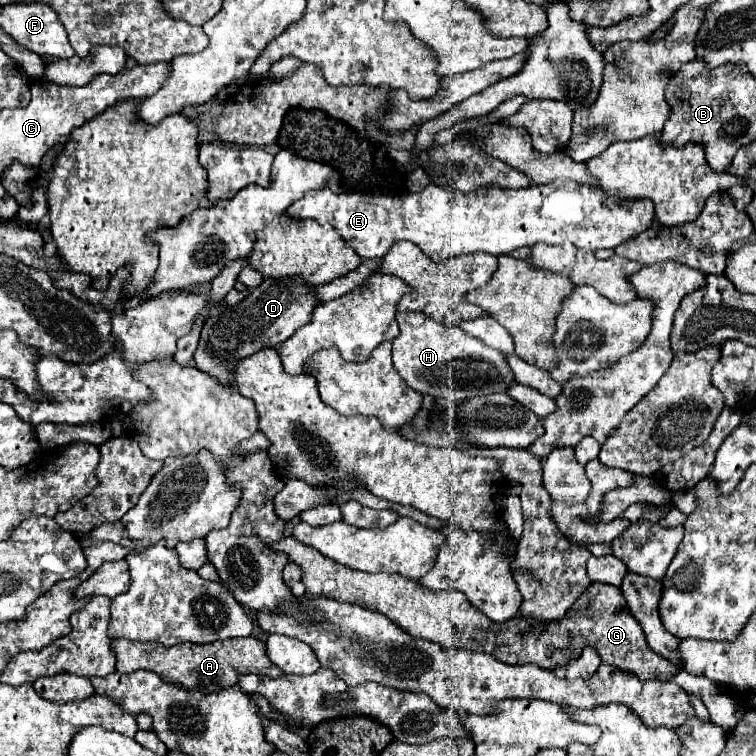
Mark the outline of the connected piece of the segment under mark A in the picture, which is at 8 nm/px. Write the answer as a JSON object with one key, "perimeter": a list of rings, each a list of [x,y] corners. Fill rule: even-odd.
{"perimeter":[[[254,636],[246,638],[228,638],[216,640],[210,644],[176,644],[176,646],[160,646],[160,644],[136,644],[130,640],[114,640],[112,650],[116,654],[116,670],[118,672],[134,672],[134,670],[152,670],[160,674],[162,680],[174,682],[188,690],[202,692],[220,692],[238,682],[240,674],[262,674],[262,676],[280,676],[282,672],[268,660],[266,644]]]}

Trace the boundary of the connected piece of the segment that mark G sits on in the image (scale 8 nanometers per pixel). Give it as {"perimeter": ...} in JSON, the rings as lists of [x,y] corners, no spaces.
{"perimeter":[[[284,536],[270,546],[274,552],[284,552],[290,562],[302,570],[302,582],[306,586],[306,596],[326,596],[340,602],[350,602],[364,606],[368,610],[380,612],[400,626],[412,638],[422,638],[436,642],[444,648],[464,648],[492,654],[496,660],[506,664],[536,664],[540,668],[552,670],[556,664],[566,664],[568,660],[580,656],[584,646],[596,648],[602,662],[614,664],[616,668],[636,672],[642,680],[660,678],[668,680],[674,676],[678,666],[654,654],[644,638],[640,624],[630,616],[620,590],[610,584],[592,582],[582,596],[582,614],[574,618],[554,620],[550,624],[540,624],[532,618],[512,618],[506,622],[492,622],[480,610],[476,610],[464,594],[456,590],[432,592],[422,588],[418,582],[404,578],[400,574],[370,574],[342,566],[316,548],[300,544],[294,536]]]}

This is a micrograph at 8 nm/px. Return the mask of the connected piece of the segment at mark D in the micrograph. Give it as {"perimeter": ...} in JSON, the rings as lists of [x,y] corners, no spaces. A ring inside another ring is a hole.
{"perimeter":[[[266,278],[240,304],[232,308],[226,306],[206,320],[200,334],[200,344],[194,354],[196,368],[210,374],[212,378],[218,378],[222,386],[236,388],[236,364],[262,348],[276,348],[278,344],[288,340],[292,332],[308,324],[310,312],[316,304],[318,300],[310,294],[310,284],[304,284],[302,278]]]}

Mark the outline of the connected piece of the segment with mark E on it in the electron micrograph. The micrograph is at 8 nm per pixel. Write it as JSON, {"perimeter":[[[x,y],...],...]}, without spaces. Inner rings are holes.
{"perimeter":[[[578,182],[534,184],[528,188],[502,188],[490,184],[476,192],[460,192],[428,184],[418,194],[400,196],[368,196],[368,194],[336,194],[328,186],[310,190],[286,210],[290,218],[312,218],[330,224],[362,258],[382,258],[398,240],[410,240],[434,262],[452,256],[484,250],[494,256],[510,254],[522,246],[538,242],[562,244],[572,242],[578,248],[598,250],[616,248],[636,232],[650,228],[654,204],[650,200],[634,200],[628,204],[604,206],[608,196],[600,188]]]}

